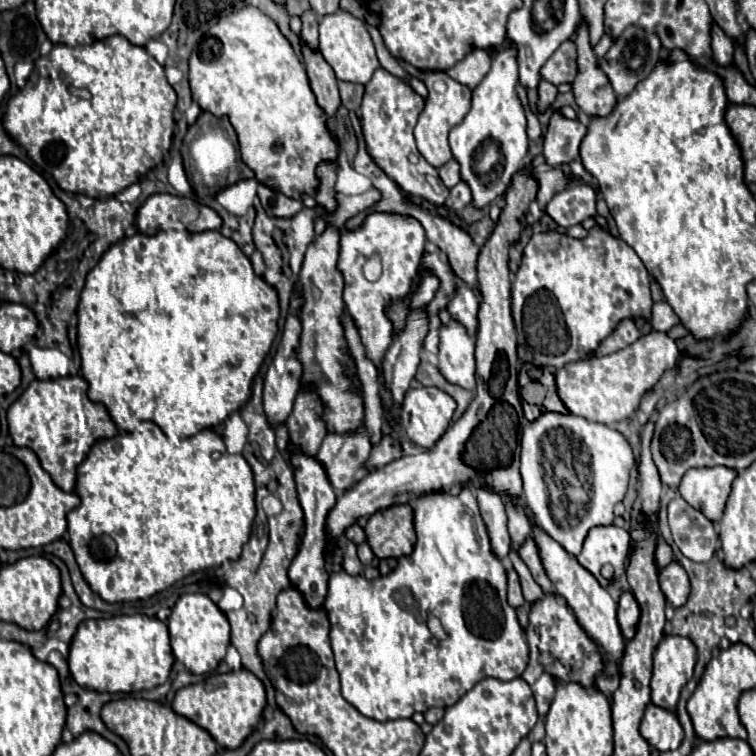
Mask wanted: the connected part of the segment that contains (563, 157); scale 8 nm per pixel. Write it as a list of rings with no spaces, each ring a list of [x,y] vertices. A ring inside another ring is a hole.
[[[552,113],[550,127],[544,135],[544,159],[550,167],[562,167],[576,161],[580,141],[586,133],[586,127],[580,121],[568,121],[558,113]]]

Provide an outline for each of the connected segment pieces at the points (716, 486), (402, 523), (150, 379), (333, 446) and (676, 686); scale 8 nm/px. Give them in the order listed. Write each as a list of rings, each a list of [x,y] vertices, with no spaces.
[[[728,467],[690,469],[682,477],[678,491],[686,503],[700,509],[710,521],[720,521],[734,477],[736,471]]]
[[[406,503],[376,511],[366,525],[366,537],[378,559],[410,555],[416,541],[412,507]]]
[[[158,231],[156,235],[134,233],[132,237],[124,237],[122,241],[114,243],[98,261],[98,265],[88,273],[84,291],[78,303],[78,349],[82,359],[82,377],[88,381],[88,397],[94,403],[106,405],[110,417],[122,431],[136,429],[136,421],[154,421],[170,441],[184,439],[196,435],[202,429],[216,427],[222,423],[232,411],[238,411],[252,393],[252,379],[258,373],[262,361],[266,359],[272,341],[278,331],[278,293],[272,285],[268,285],[262,277],[258,277],[252,269],[250,259],[240,251],[240,247],[224,237],[220,231],[202,231],[202,233],[188,233],[188,231]]]
[[[364,423],[348,433],[330,431],[318,451],[318,459],[322,459],[332,487],[340,491],[346,491],[354,485],[354,473],[362,469],[368,455],[370,437]]]
[[[664,635],[654,651],[654,671],[652,671],[652,703],[676,709],[680,689],[692,677],[696,665],[696,645],[682,635]]]

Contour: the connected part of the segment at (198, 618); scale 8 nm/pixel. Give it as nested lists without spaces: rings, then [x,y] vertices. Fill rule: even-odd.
[[[186,593],[176,601],[168,617],[168,629],[174,657],[196,675],[216,669],[216,665],[224,659],[226,649],[230,645],[230,625],[226,615],[208,595],[202,593]]]

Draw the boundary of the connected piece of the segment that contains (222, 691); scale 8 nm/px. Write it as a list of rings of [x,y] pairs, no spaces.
[[[248,669],[218,673],[202,683],[186,685],[176,691],[176,697],[172,701],[172,709],[178,715],[206,729],[216,739],[216,743],[226,749],[242,745],[242,741],[258,725],[264,707],[266,707],[266,689],[262,681]]]

